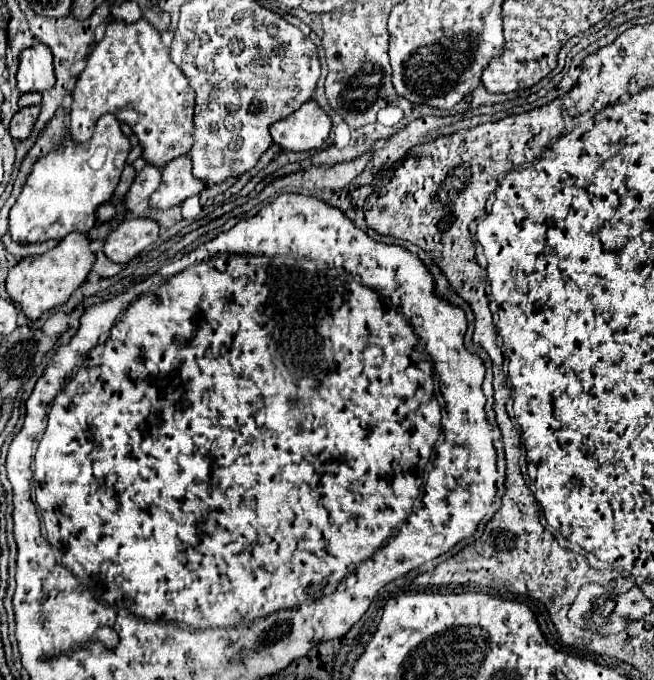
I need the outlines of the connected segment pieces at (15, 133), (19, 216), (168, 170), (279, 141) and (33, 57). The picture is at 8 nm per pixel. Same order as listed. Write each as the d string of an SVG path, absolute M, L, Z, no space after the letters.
M33 105L33 107L23 107L19 109L13 119L11 119L11 127L9 127L9 133L13 139L17 141L23 141L31 135L31 129L37 121L37 115L39 115L39 105Z
M103 115L97 121L95 135L89 143L77 145L67 137L65 151L51 153L33 165L33 171L9 213L11 239L29 245L47 239L63 239L73 231L87 233L95 223L97 207L111 199L129 151L129 139L121 133L113 115Z
M175 157L161 171L161 185L149 197L149 205L155 209L169 209L179 205L191 195L199 195L205 187L191 175L191 159Z
M311 99L287 119L271 125L273 145L283 151L311 151L319 149L331 131L331 119Z
M33 45L19 55L17 71L17 89L21 93L37 91L43 93L55 85L53 73L53 55L47 45Z

